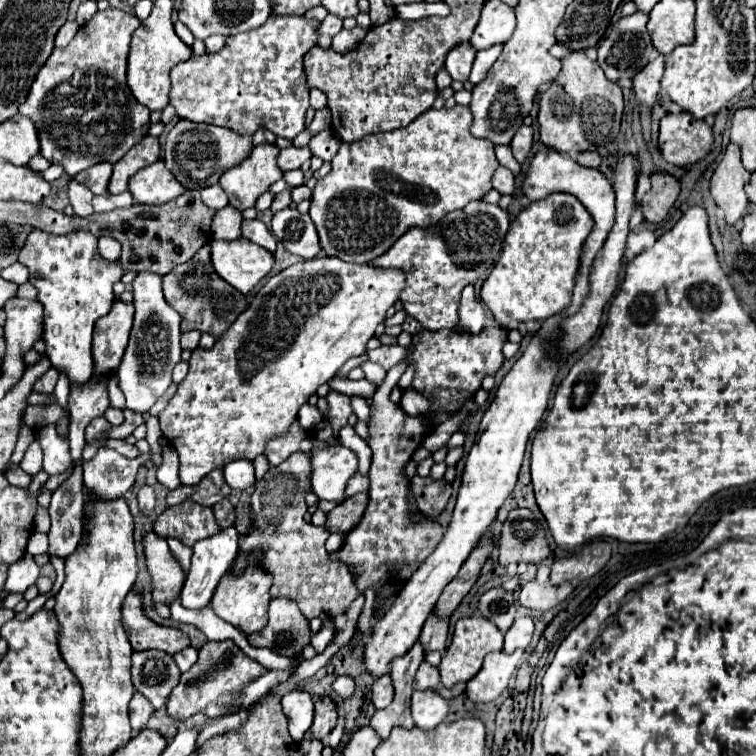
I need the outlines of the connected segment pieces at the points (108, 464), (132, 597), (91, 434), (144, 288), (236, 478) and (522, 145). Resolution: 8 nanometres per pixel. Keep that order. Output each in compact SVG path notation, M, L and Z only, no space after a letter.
M100 447L98 453L84 463L84 487L88 489L90 497L100 501L124 497L134 485L138 467L150 459L150 454L138 459L126 459L114 449Z
M130 589L130 593L126 595L122 603L122 615L122 623L134 651L160 649L168 655L174 655L190 645L186 633L158 625L150 617L146 617L142 609L142 593L136 589Z
M104 417L94 419L88 427L86 427L86 443L94 443L100 441L102 435L106 435L110 431L110 423Z
M138 273L132 287L136 307L134 327L116 375L120 389L126 395L126 409L146 413L172 383L172 369L180 361L180 315L166 303L162 281L156 273Z
M236 459L224 467L224 479L232 489L246 489L256 483L252 461Z
M522 125L522 127L518 129L518 133L514 135L510 147L512 147L512 153L514 153L516 161L518 161L518 163L524 163L524 159L528 157L530 149L532 149L532 127Z

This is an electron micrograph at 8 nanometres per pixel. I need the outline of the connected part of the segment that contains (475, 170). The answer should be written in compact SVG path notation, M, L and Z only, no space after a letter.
M456 105L454 109L428 109L408 127L366 135L358 143L342 143L332 159L332 171L312 191L310 217L318 229L324 253L350 263L370 263L386 253L406 229L436 225L450 211L462 209L472 199L482 199L492 189L498 159L490 141L472 137L470 125L470 109Z

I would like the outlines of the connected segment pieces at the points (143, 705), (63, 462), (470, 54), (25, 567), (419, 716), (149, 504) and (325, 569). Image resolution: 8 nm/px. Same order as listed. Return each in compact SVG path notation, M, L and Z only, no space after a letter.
M136 691L132 701L130 701L130 725L132 725L132 731L134 733L142 731L152 713L154 713L154 707L150 705L150 701L146 701L146 697Z
M46 425L36 431L36 441L40 443L44 451L44 471L54 477L62 475L70 469L72 459L70 459L70 447L68 447L68 437L58 435L56 425Z
M460 43L448 53L444 67L454 81L464 83L464 81L468 81L474 57L476 57L476 51L470 47L470 43Z
M26 553L22 559L18 559L14 565L10 565L8 571L8 581L6 581L6 591L20 591L24 593L32 583L36 583L40 567L32 559L30 553Z
M432 689L412 693L412 719L416 727L430 731L444 721L446 713L448 701L440 693L434 693Z
M144 485L138 491L138 505L140 505L142 513L152 513L152 509L154 509L154 491L148 485Z
M292 453L282 465L276 465L274 469L268 469L264 479L256 483L256 491L252 493L252 501L250 501L250 507L254 511L256 529L252 529L246 535L246 539L242 539L240 555L238 555L238 561L236 561L234 569L236 569L236 573L240 573L244 569L246 553L250 549L254 549L254 545L262 547L264 549L262 565L266 565L266 571L270 571L274 575L272 597L274 599L276 597L286 597L286 599L294 601L300 607L302 615L308 617L308 619L320 617L322 621L332 621L336 615L346 613L350 603L358 597L358 589L352 581L352 575L350 575L348 567L340 561L330 561L328 559L328 551L324 549L324 543L330 535L328 529L324 526L306 525L306 521L304 521L306 493L310 493L310 453Z

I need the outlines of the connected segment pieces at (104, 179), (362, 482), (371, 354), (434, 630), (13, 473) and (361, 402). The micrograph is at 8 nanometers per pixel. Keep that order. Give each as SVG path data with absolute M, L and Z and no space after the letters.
M98 163L74 177L74 181L86 185L94 195L106 195L108 193L108 183L112 177L112 165L110 163Z
M356 473L356 475L348 481L348 487L346 487L346 497L352 497L354 493L360 493L360 491L368 491L368 485L370 485L368 477L366 477L366 475Z
M380 345L378 349L370 349L366 351L366 357L378 365L382 365L384 369L390 369L392 365L396 365L398 361L402 361L406 357L406 349L400 345Z
M432 613L426 619L426 625L422 627L422 633L418 637L418 643L422 645L422 649L426 649L424 655L428 655L432 651L444 651L446 635L448 635L448 619L438 619Z
M20 467L6 471L6 479L8 479L8 483L14 485L14 487L28 487L30 481L32 481L32 477L30 477L28 473L24 473Z
M352 395L350 397L352 399L352 409L354 409L354 413L358 415L358 419L362 419L364 423L368 423L368 403L366 403L366 399L364 397L360 397L360 395Z

